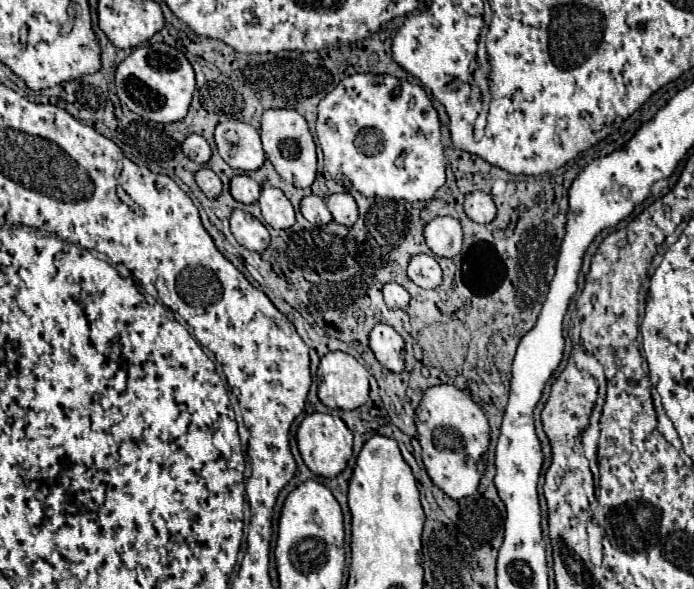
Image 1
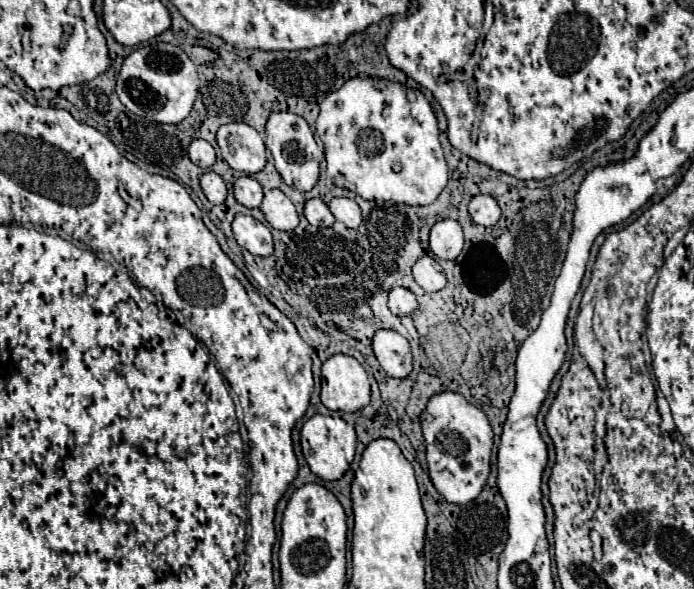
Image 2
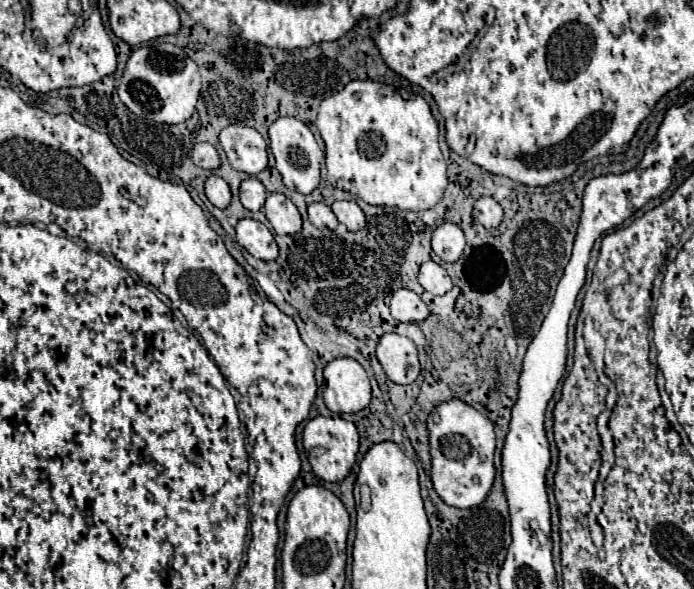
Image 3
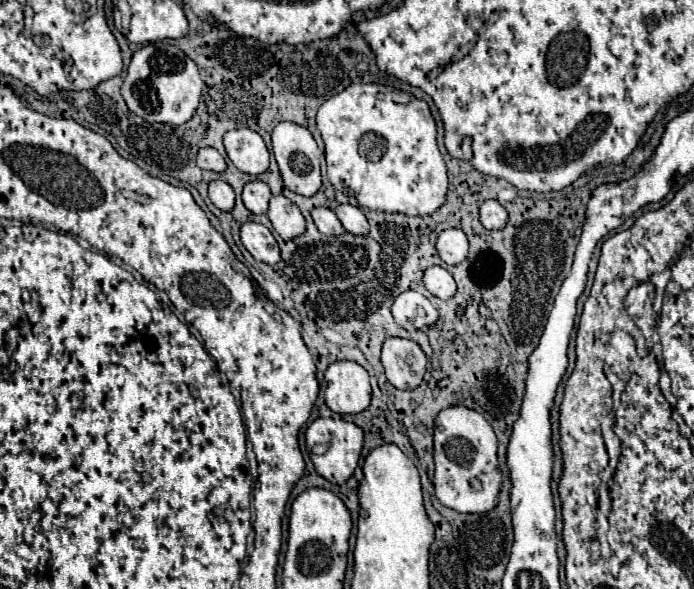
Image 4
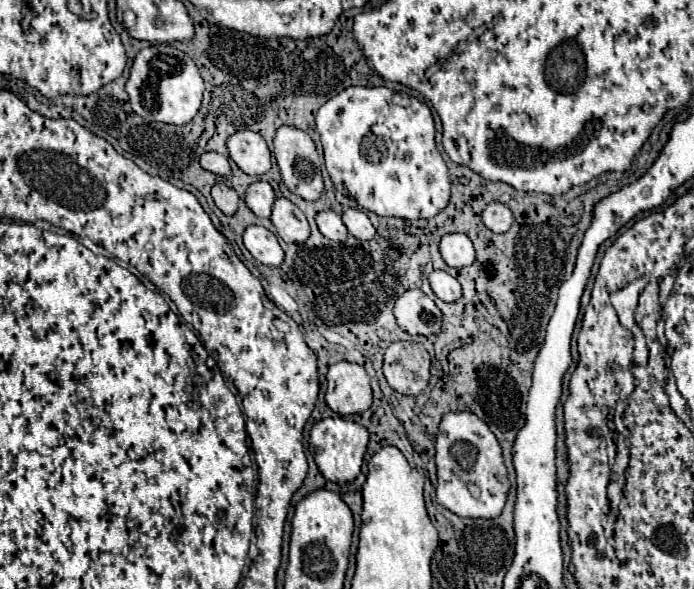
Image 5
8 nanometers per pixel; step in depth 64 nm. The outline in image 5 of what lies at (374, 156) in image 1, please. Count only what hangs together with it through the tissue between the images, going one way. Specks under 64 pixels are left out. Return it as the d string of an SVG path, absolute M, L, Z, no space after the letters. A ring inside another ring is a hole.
M350 86L344 92L330 98L316 114L316 130L324 148L326 170L336 190L344 190L356 200L362 210L378 216L396 216L404 220L432 218L442 212L450 200L450 178L448 168L434 142L434 118L430 108L412 98L408 106L392 102L392 90L384 86L364 88Z

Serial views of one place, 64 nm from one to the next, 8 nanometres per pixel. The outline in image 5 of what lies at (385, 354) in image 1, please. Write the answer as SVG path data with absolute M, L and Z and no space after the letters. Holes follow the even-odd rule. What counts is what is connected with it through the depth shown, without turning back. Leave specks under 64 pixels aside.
M392 342L384 354L384 376L392 390L418 396L430 380L430 354L418 342Z

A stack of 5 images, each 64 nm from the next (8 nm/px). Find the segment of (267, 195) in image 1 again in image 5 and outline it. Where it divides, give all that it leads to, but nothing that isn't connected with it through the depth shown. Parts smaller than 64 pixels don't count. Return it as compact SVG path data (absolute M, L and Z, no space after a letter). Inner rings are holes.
M286 198L276 200L270 220L276 226L276 230L284 242L304 244L310 236L310 226L308 226L306 216L300 212L300 208L296 208Z

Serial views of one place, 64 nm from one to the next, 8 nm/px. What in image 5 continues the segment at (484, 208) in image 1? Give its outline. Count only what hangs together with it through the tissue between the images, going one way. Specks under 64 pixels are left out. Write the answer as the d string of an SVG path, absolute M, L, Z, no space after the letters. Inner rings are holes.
M500 202L488 204L486 210L482 212L482 220L484 220L486 228L490 228L496 234L508 232L512 228L512 224L514 224L514 216L512 216L510 208L500 204Z

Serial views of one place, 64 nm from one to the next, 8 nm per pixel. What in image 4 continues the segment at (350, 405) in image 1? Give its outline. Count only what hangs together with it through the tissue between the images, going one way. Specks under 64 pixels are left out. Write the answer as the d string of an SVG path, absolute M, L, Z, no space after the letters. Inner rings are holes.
M334 362L326 370L326 406L338 414L358 414L370 406L370 376L356 362Z

